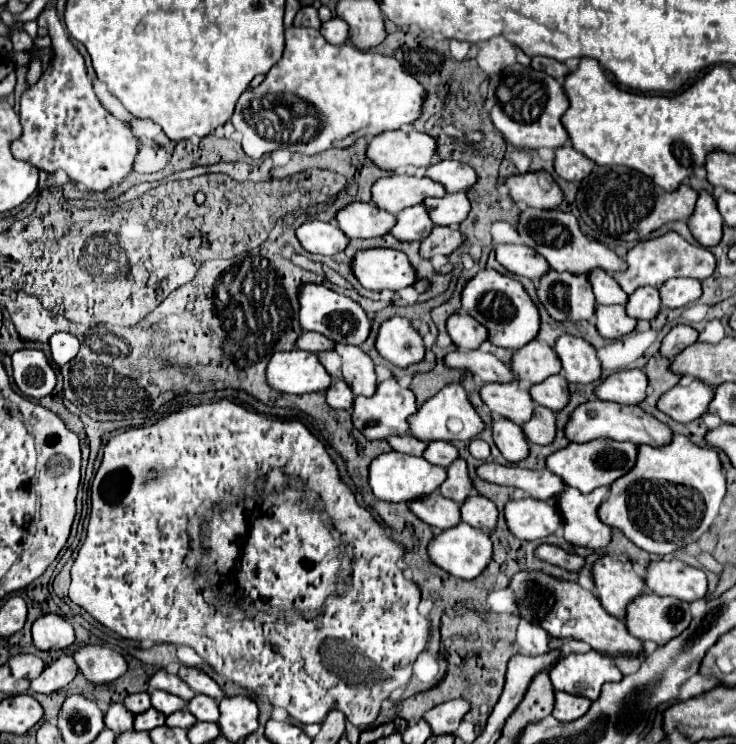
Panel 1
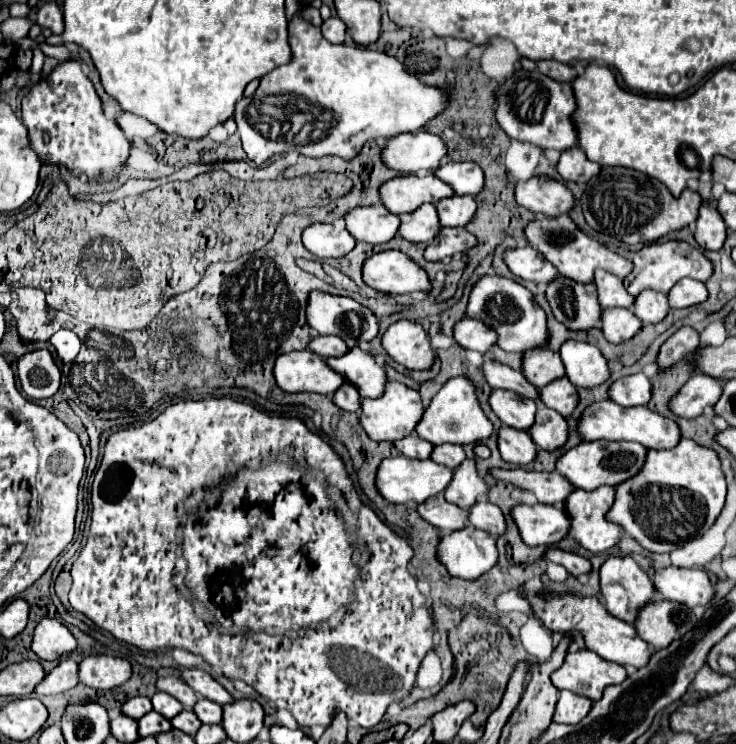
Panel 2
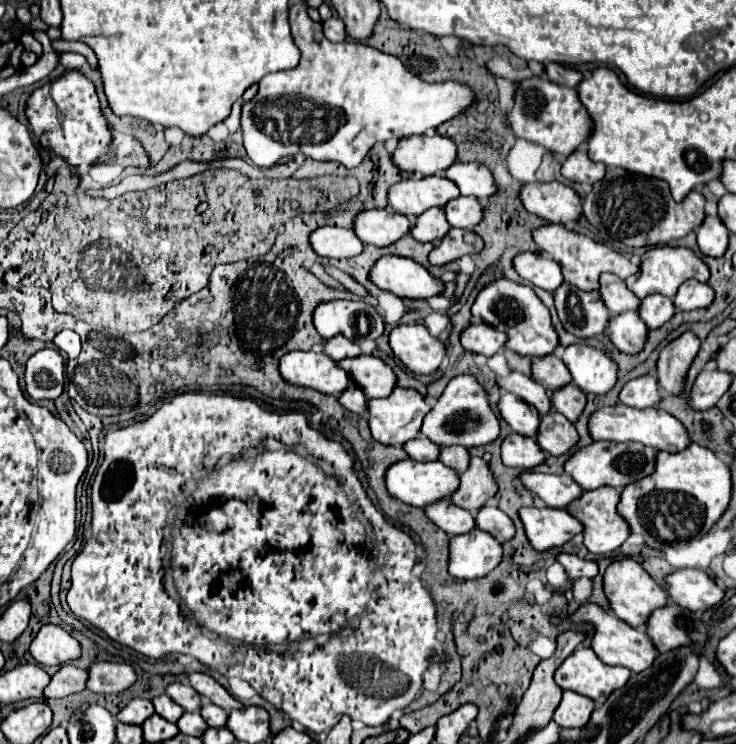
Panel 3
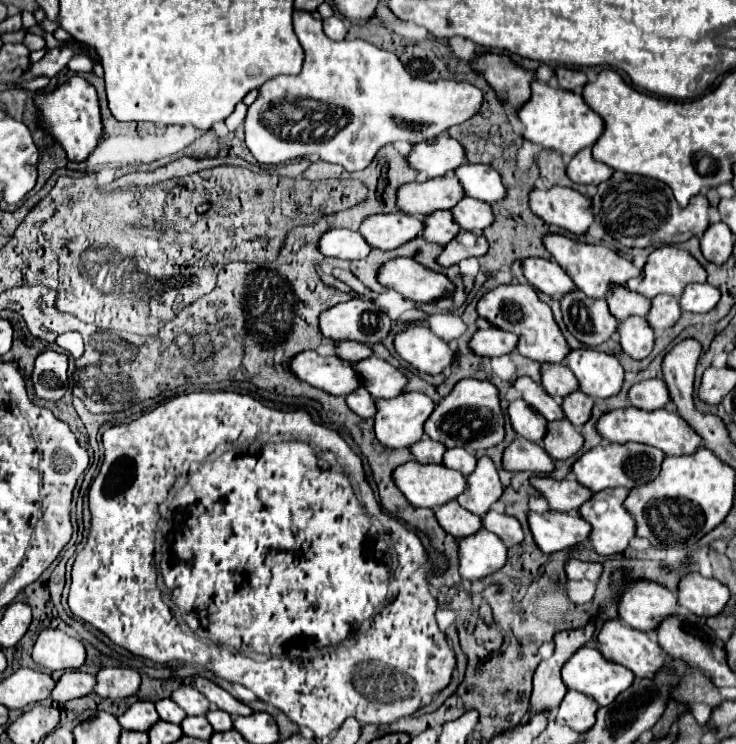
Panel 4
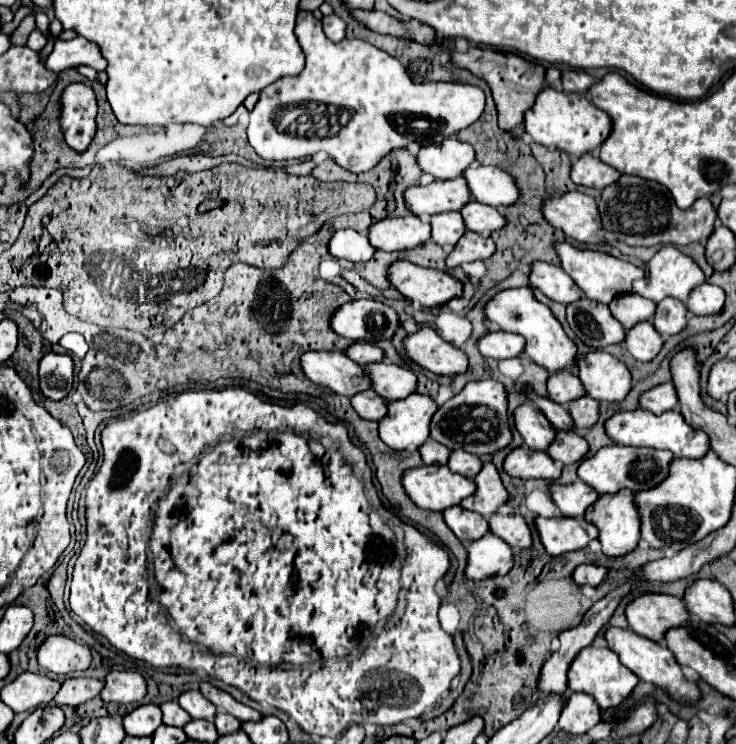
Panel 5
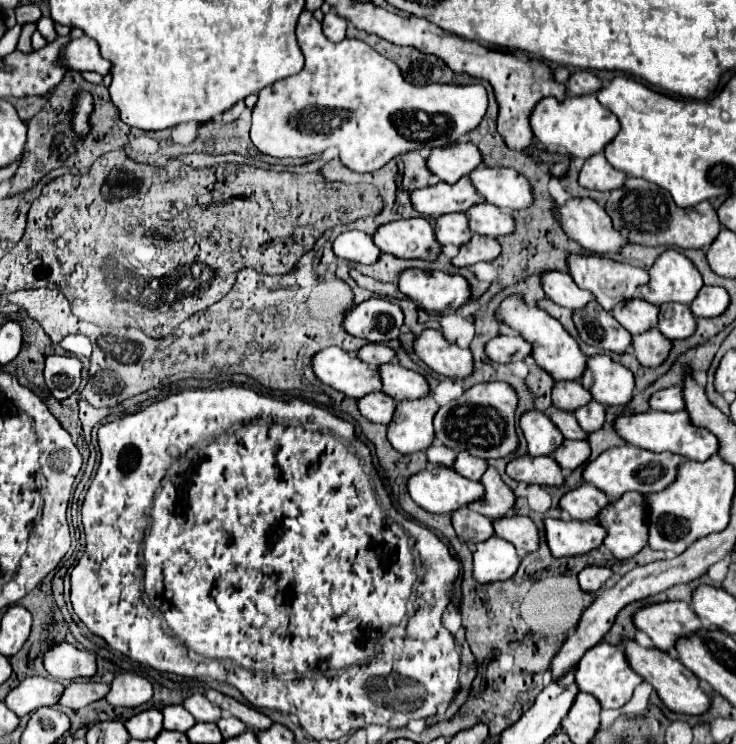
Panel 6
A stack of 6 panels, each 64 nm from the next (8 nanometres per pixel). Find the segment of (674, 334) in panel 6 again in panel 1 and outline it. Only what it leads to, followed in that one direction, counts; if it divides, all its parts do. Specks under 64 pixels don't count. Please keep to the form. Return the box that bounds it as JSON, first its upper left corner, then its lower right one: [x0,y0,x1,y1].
[626,286,662,320]

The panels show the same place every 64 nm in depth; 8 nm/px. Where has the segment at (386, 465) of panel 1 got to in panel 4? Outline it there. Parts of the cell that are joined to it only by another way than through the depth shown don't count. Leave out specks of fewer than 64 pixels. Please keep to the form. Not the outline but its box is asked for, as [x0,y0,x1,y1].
[394,460,466,508]

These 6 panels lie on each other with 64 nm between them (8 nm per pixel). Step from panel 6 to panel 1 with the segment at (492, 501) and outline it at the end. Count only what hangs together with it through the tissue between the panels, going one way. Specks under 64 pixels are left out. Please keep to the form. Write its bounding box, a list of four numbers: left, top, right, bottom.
[440,460,474,504]

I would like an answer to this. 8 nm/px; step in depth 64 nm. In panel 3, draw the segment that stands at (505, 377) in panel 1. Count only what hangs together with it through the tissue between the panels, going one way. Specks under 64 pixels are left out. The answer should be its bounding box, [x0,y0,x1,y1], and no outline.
[498,372,552,416]

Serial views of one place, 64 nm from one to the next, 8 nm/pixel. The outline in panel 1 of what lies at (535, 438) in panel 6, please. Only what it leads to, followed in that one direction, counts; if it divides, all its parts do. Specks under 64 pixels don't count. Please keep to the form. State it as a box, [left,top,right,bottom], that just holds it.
[482,382,534,426]

